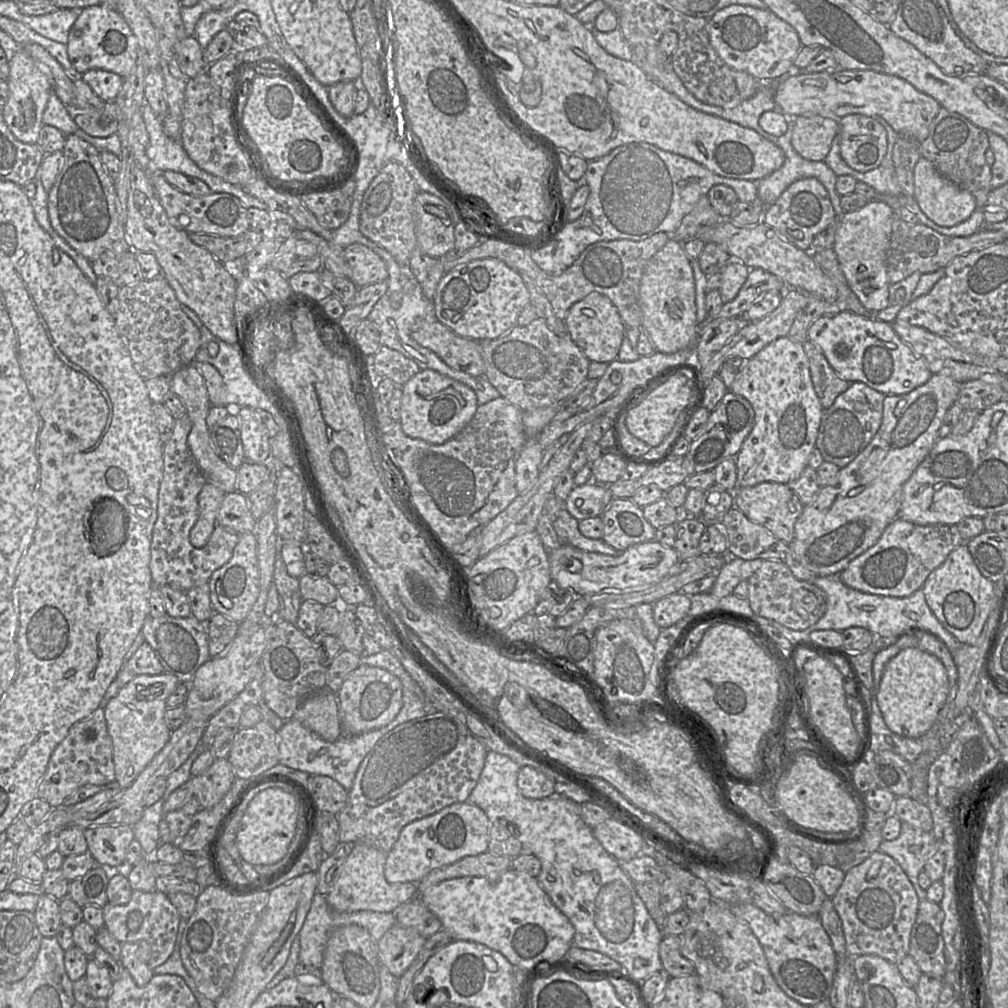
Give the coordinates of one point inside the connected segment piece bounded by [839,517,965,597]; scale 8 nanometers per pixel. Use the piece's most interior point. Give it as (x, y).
(897, 565)

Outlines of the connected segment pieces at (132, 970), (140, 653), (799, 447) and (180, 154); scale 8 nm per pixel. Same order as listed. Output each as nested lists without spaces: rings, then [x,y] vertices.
[[[141,940],[134,943],[121,943],[120,964],[138,986],[148,984],[155,975],[154,970],[147,966],[150,958],[151,946],[148,942]]]
[[[145,641],[135,654],[128,661],[125,661],[116,677],[116,681],[118,686],[122,688],[139,675],[159,675],[164,672],[164,668],[157,658],[155,651]]]
[[[784,336],[766,345],[738,368],[729,391],[748,400],[755,413],[754,426],[734,458],[737,488],[798,479],[808,466],[824,410],[813,387],[803,343]]]
[[[146,104],[143,108],[143,119],[150,139],[149,147],[146,151],[150,162],[148,163],[146,170],[144,170],[146,173],[163,173],[165,171],[182,173],[184,175],[202,180],[209,186],[213,193],[227,193],[235,196],[240,200],[245,208],[267,210],[267,206],[262,201],[244,192],[239,186],[225,182],[221,178],[209,174],[198,167],[198,165],[188,156],[181,142],[178,139],[168,137],[164,133],[161,118],[155,114],[153,109],[151,109],[151,106],[148,104]]]

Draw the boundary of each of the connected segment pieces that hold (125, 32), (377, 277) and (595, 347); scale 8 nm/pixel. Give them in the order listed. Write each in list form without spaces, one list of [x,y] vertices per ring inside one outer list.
[[[100,4],[83,8],[69,31],[66,46],[69,60],[81,74],[98,69],[124,78],[135,70],[138,40],[124,18],[113,7]]]
[[[353,243],[344,248],[344,259],[350,268],[350,280],[357,288],[387,280],[384,261],[370,248]]]
[[[597,292],[588,294],[570,307],[564,323],[569,338],[590,361],[610,363],[617,359],[622,341],[626,336],[626,326],[608,297]]]

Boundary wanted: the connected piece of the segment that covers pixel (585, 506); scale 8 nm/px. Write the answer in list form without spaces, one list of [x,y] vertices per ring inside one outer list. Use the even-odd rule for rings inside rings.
[[[589,481],[580,486],[574,486],[564,501],[565,509],[578,521],[601,516],[613,496],[608,485]]]

